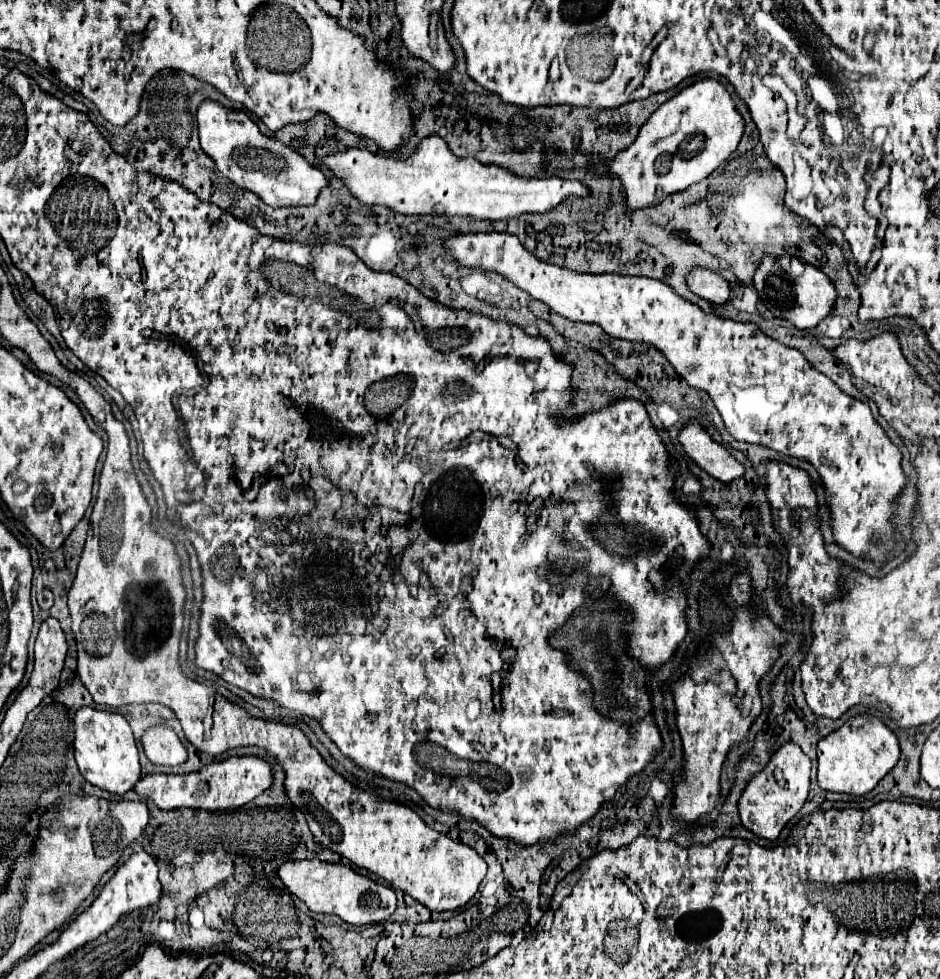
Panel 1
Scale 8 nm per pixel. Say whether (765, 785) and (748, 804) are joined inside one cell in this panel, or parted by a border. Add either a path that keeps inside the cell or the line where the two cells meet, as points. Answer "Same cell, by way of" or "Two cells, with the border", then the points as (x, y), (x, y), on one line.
Same cell, by way of (744, 800)

